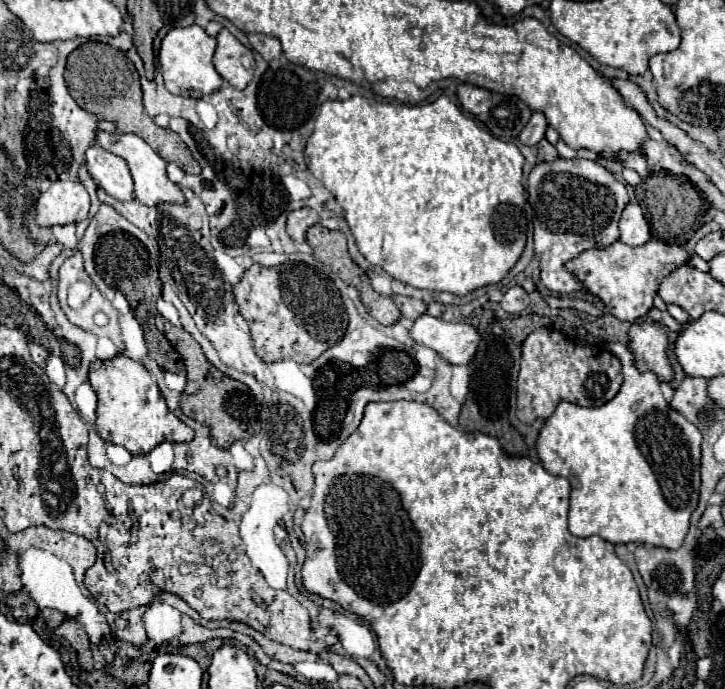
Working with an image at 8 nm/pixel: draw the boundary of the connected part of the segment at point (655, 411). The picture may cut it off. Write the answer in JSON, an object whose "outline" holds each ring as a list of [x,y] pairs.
{"outline":[[[609,343],[607,349],[621,361],[625,381],[619,393],[605,405],[581,407],[561,401],[551,417],[545,419],[537,435],[537,457],[545,471],[561,475],[571,483],[569,531],[575,537],[599,535],[609,543],[649,543],[667,549],[679,549],[687,529],[689,517],[699,501],[699,459],[701,433],[695,425],[685,421],[681,413],[665,401],[659,379],[653,371],[641,373],[635,367],[635,355],[627,345]]]}

